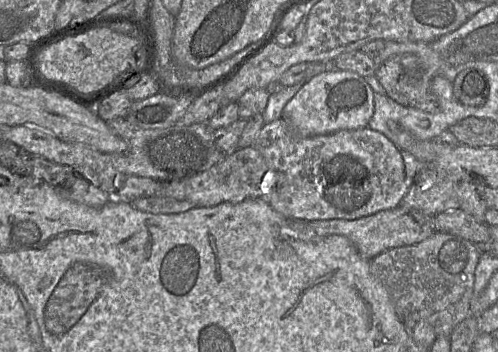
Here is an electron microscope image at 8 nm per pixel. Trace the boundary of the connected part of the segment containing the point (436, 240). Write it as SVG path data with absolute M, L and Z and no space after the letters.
M437 232L417 244L391 248L379 254L370 260L370 271L385 286L401 319L411 311L418 312L433 326L436 336L450 336L453 329L470 315L474 275L480 255L481 252L469 241Z

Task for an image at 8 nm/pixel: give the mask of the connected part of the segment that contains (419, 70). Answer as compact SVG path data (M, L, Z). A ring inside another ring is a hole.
M395 55L377 67L375 76L395 102L433 113L438 107L436 95L431 90L435 75L417 55Z

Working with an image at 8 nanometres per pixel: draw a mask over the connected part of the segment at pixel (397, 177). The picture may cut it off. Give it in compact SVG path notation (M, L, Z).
M279 118L266 123L251 146L262 154L269 168L277 175L273 190L263 198L275 211L287 218L309 221L353 220L396 208L409 190L401 150L382 133L369 127L301 137L292 131L283 118Z

